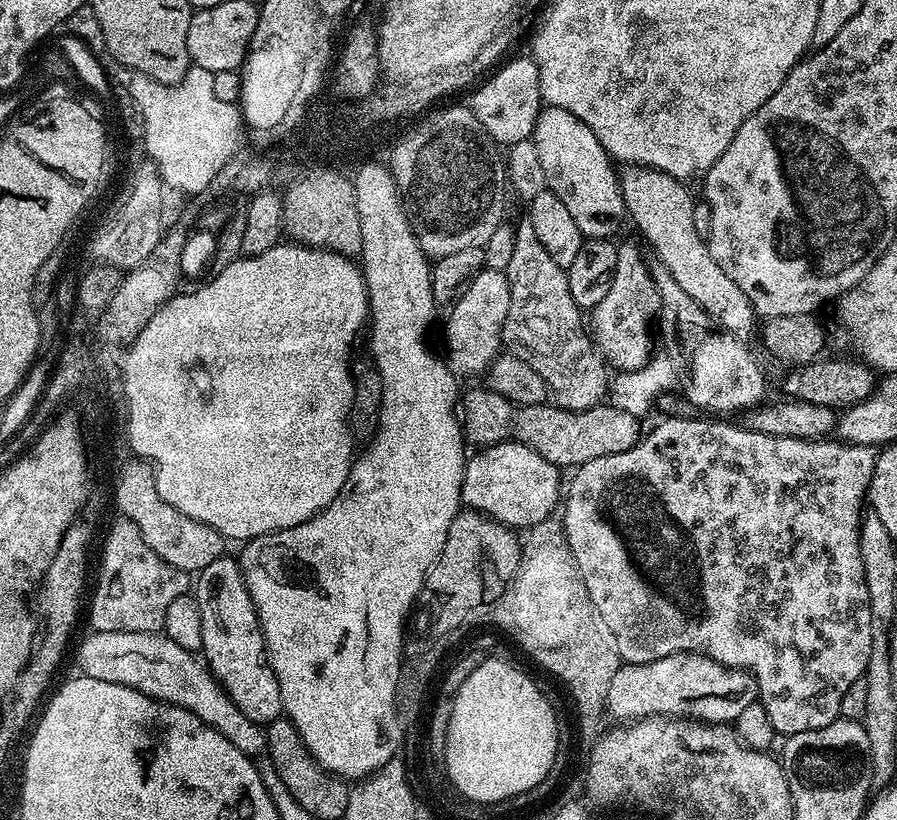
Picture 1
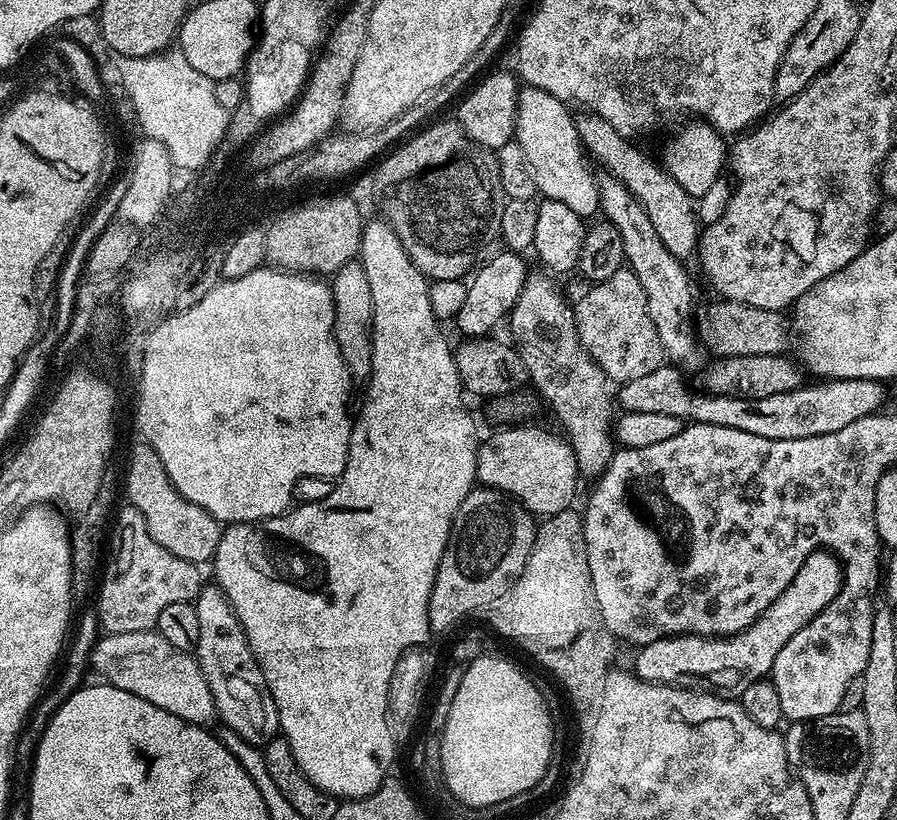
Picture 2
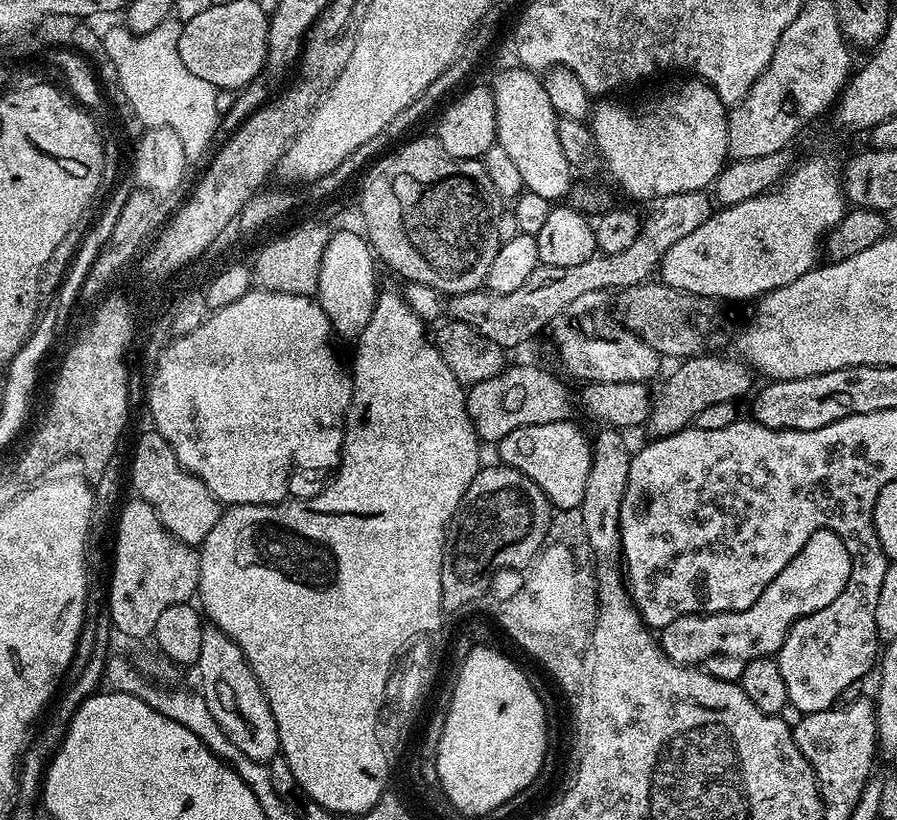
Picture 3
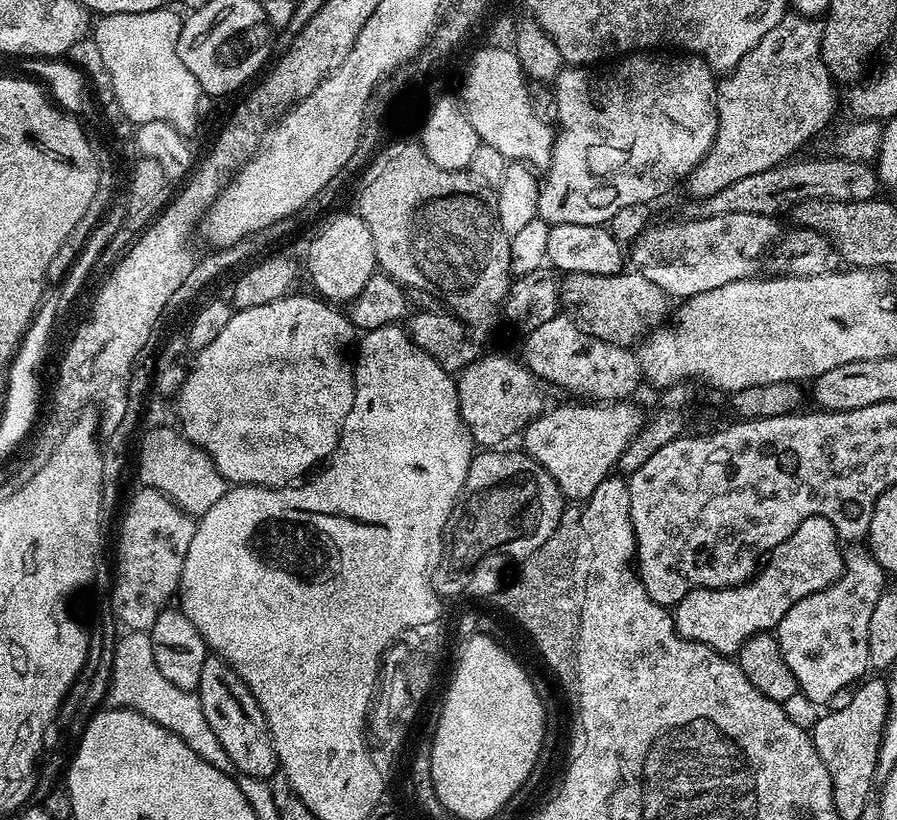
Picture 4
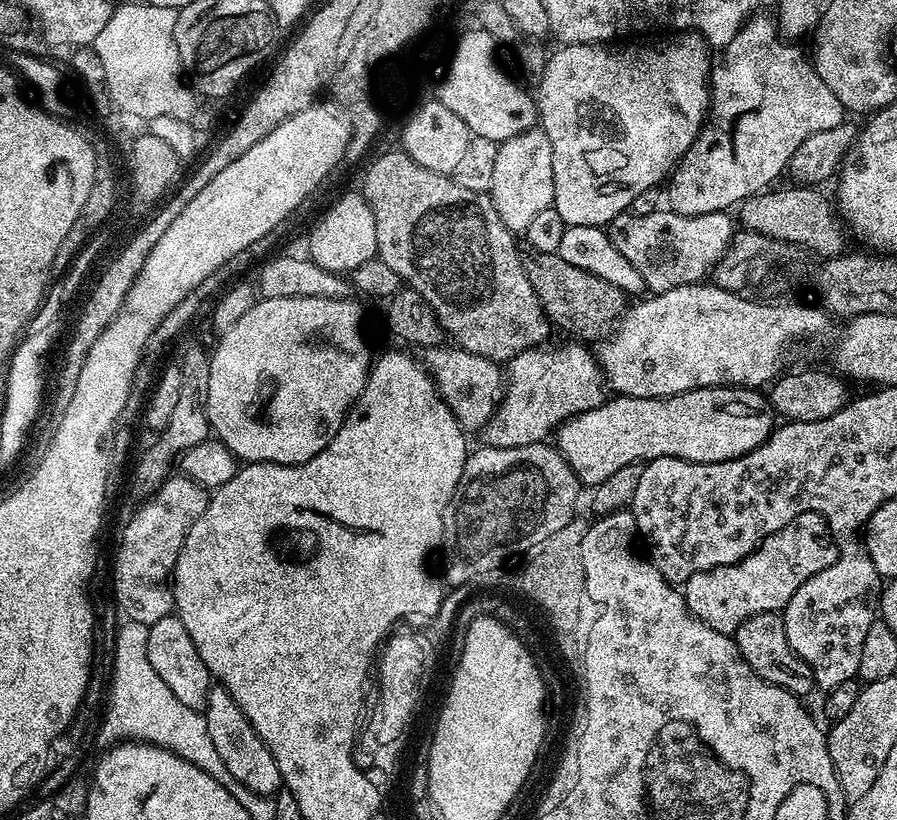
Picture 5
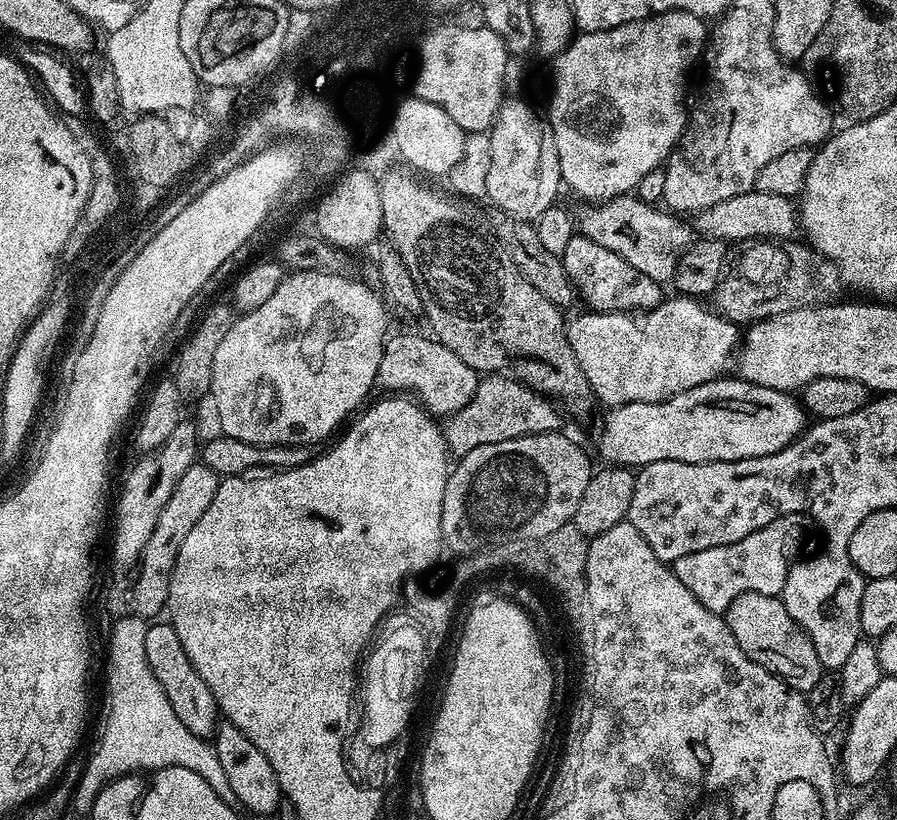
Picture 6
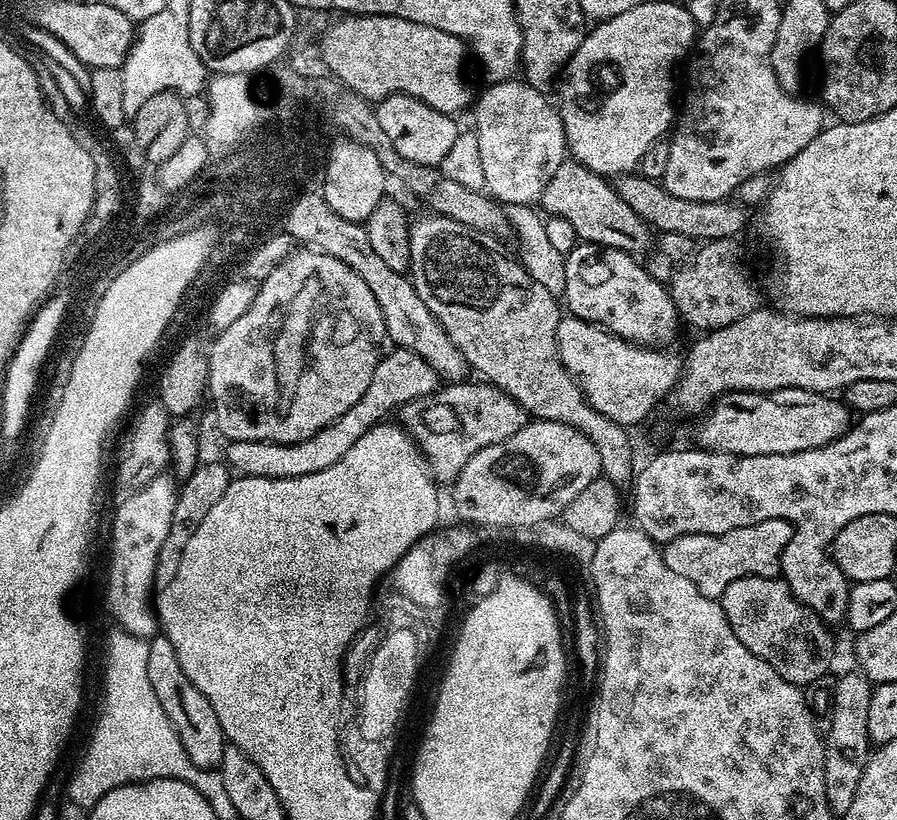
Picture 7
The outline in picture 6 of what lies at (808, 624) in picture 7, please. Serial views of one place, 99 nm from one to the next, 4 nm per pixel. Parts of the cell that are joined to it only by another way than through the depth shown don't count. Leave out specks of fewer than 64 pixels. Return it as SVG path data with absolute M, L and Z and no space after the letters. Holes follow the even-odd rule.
M747 592L730 602L726 613L730 634L742 646L742 650L758 666L770 670L775 676L781 676L787 680L791 688L798 692L808 693L826 669L818 662L818 653L814 650L814 642L790 618L783 599L780 596L770 594L758 594Z

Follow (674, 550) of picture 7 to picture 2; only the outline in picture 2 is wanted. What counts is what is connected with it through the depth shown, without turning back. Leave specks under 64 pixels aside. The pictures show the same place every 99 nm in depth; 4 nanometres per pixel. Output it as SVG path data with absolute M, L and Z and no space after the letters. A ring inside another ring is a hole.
M827 550L812 552L790 586L746 630L733 636L667 636L639 649L634 671L647 684L691 686L725 698L738 698L754 682L765 679L778 650L834 600L844 584L844 566Z

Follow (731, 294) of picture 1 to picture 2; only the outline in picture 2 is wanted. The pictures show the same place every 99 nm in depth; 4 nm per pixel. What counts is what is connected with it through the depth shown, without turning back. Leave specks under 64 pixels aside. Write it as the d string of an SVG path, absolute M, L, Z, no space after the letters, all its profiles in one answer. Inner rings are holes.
M580 114L575 117L575 121L585 153L595 163L597 160L607 175L618 178L618 182L630 190L642 210L646 210L646 218L650 218L655 233L658 238L662 238L662 246L666 246L670 254L679 258L686 258L691 252L693 255L697 251L701 234L694 197L686 194L686 190L682 190L682 186L670 178L661 163L656 161L655 164L642 149L632 145L635 143L629 137L618 134L605 120L591 114Z

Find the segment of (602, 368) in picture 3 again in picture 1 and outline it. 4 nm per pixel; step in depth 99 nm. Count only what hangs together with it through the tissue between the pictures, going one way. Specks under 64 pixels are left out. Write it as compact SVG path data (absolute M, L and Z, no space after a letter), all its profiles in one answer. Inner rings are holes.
M622 243L616 253L618 262L610 282L610 291L602 302L598 302L598 306L590 309L590 335L601 356L613 369L634 371L646 366L654 355L654 336L648 333L648 316L655 317L659 313L660 299L652 268L644 261L643 254L634 245Z

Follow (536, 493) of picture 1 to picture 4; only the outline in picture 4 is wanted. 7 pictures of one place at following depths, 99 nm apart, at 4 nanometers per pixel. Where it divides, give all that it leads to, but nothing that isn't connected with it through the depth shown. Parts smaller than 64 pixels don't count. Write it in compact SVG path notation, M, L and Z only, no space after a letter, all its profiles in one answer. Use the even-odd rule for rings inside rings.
M598 402L573 407L562 404L531 420L522 433L523 451L534 457L558 482L565 501L583 502L594 494L598 482L613 475L626 446L646 423L646 412L636 402Z

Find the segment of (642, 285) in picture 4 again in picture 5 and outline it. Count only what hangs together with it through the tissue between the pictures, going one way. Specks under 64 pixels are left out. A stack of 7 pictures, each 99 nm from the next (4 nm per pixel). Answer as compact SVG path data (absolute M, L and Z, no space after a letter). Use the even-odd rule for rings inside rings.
M536 252L531 255L523 257L524 273L544 308L549 325L553 329L561 328L572 335L569 337L584 342L603 340L626 311L625 292L618 290L618 286L610 286L606 278L598 278L578 266L570 266L570 262L557 253Z

